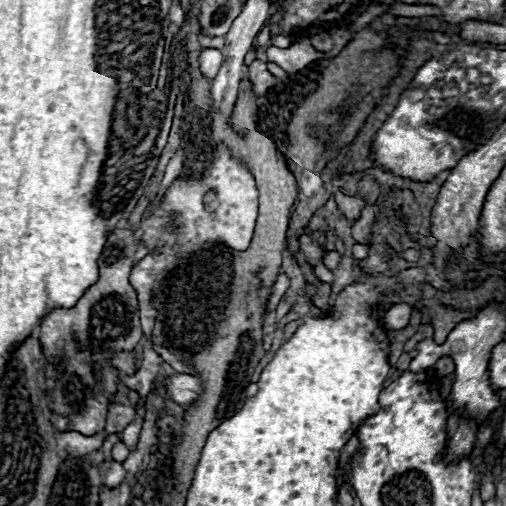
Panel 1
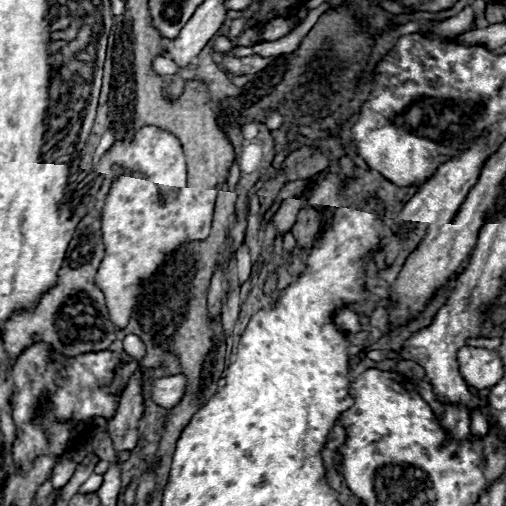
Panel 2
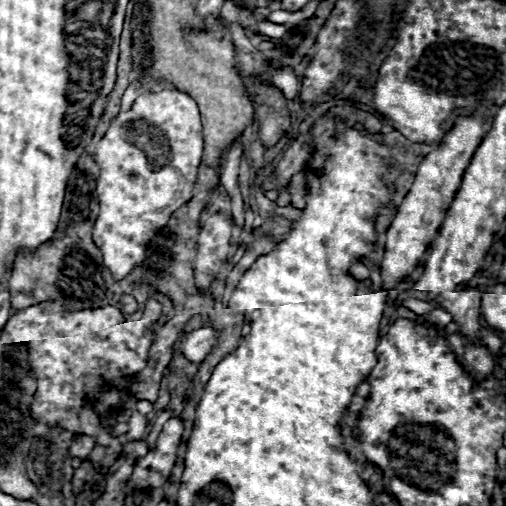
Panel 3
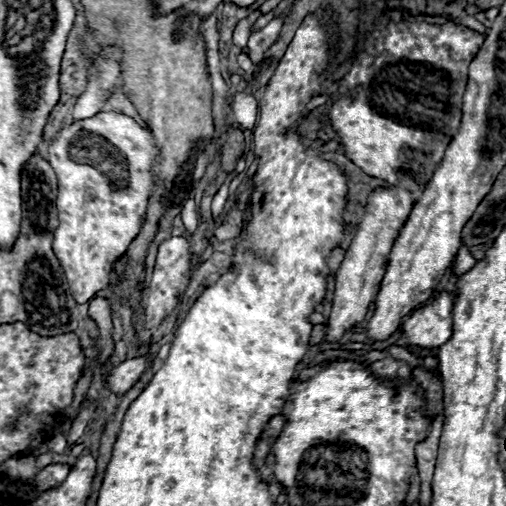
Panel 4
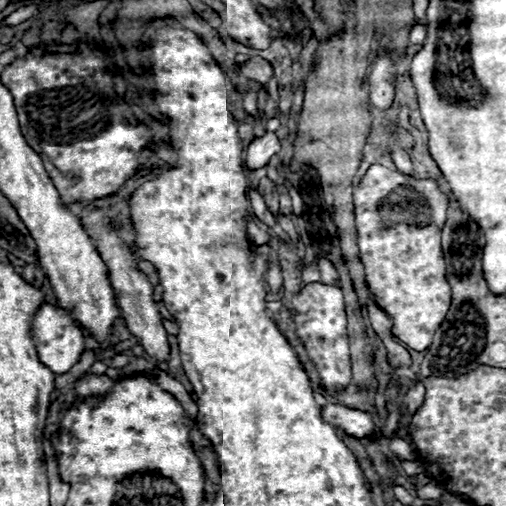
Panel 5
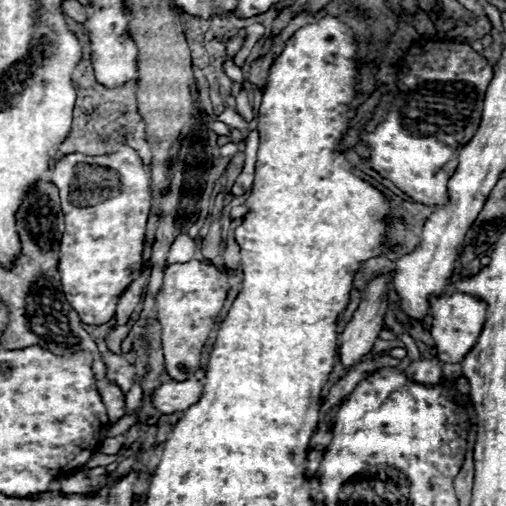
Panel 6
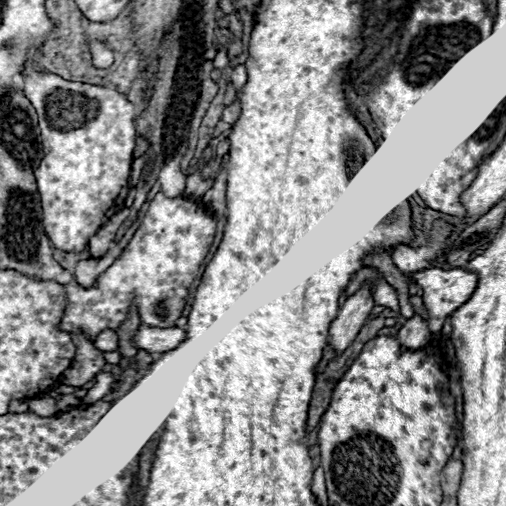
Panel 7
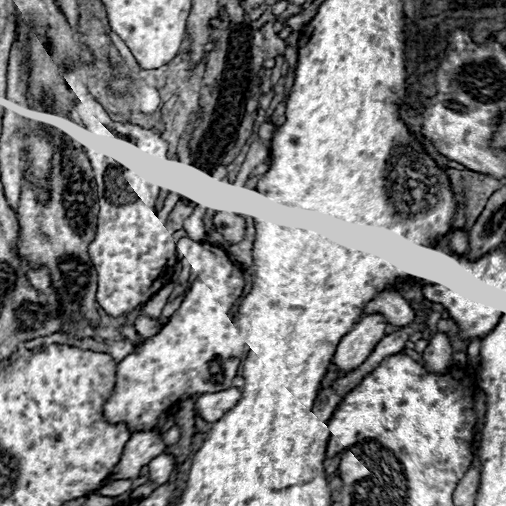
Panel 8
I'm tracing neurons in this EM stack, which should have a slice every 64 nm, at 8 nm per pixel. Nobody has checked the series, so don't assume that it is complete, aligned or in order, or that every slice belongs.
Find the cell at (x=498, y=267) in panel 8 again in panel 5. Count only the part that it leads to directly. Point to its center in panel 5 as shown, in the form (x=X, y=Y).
(x=59, y=343)

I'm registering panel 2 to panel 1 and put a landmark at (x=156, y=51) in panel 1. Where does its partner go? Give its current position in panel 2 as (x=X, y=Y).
(x=101, y=44)

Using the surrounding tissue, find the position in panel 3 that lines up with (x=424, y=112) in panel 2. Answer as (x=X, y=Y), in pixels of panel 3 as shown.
(x=437, y=66)

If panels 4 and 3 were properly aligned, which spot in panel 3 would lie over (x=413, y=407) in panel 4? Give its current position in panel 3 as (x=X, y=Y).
(x=498, y=390)

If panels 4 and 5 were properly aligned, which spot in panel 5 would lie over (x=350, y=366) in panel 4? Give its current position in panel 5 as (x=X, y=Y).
(x=139, y=382)

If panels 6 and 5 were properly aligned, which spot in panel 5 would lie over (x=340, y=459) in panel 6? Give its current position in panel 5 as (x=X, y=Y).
(x=179, y=462)

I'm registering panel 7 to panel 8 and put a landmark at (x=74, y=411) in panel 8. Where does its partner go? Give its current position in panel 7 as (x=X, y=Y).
(x=22, y=322)

